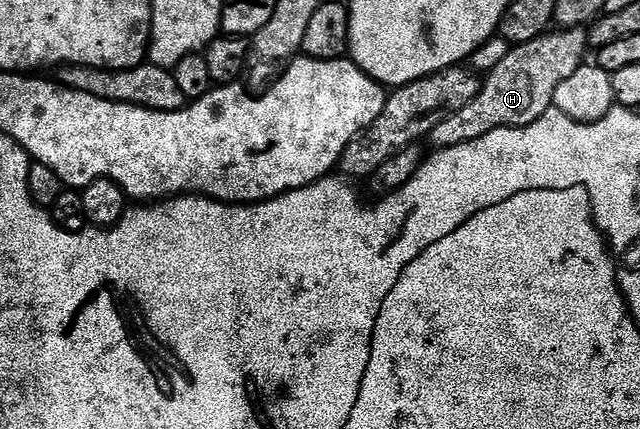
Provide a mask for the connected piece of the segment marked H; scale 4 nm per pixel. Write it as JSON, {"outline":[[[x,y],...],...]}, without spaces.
{"outline":[[[560,28],[555,32],[542,35],[521,46],[512,46],[506,60],[498,63],[480,83],[480,91],[462,112],[454,112],[430,135],[433,147],[457,146],[459,142],[478,140],[478,136],[486,136],[486,132],[494,132],[503,126],[529,126],[537,122],[547,110],[553,109],[554,88],[562,84],[562,80],[574,76],[579,66],[585,65],[584,53],[590,47],[585,31],[580,28]]]}

